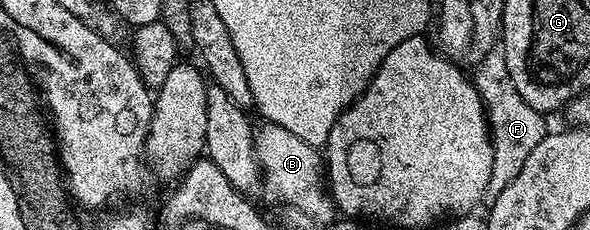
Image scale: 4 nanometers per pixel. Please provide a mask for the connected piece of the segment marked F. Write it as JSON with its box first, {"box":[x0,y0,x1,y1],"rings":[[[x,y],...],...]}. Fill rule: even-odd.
{"box":[472,45,548,207],"rings":[[[500,45],[493,46],[475,66],[472,82],[486,109],[487,128],[493,141],[492,172],[481,202],[483,206],[489,207],[511,183],[512,178],[520,173],[525,161],[528,161],[529,154],[547,135],[548,127],[544,123],[545,116],[532,109],[517,92],[511,74],[508,73],[508,63]]]}

